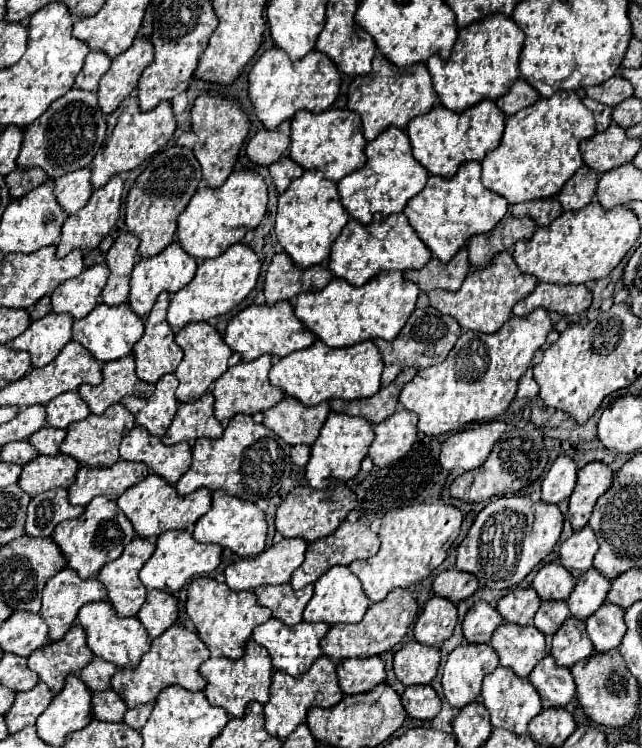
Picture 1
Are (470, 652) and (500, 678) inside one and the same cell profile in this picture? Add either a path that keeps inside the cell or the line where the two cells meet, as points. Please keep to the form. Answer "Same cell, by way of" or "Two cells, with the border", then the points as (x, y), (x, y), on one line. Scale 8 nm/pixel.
Two cells, with the border (480, 699), (482, 682), (484, 681), (484, 678), (489, 673), (492, 673), (499, 666)

